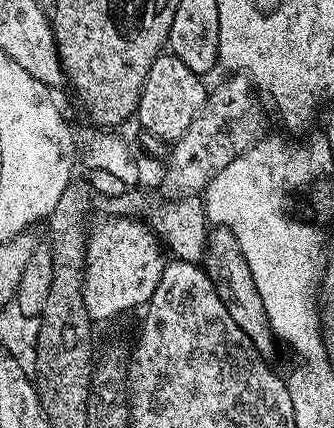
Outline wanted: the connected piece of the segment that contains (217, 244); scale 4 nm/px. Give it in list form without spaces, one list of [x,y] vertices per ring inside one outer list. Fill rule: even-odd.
[[[217,228],[208,235],[203,266],[209,277],[213,279],[213,285],[217,287],[217,294],[223,300],[227,312],[231,312],[231,320],[235,320],[235,324],[243,328],[243,332],[253,341],[254,348],[262,356],[269,356],[273,346],[275,347],[275,342],[263,312],[259,284],[251,280],[251,270],[247,268],[247,262],[243,260],[237,241],[231,237],[228,230]]]

